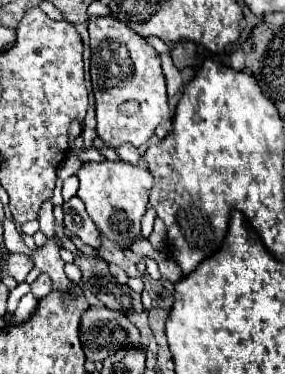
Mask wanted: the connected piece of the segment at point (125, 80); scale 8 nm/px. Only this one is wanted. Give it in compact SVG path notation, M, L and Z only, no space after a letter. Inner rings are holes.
M113 17L89 19L89 35L91 83L97 103L97 135L101 137L105 147L111 149L121 147L123 143L141 147L153 135L155 127L171 117L161 57L141 35L129 31L129 27ZM127 99L135 99L141 103L141 111L133 117L123 117L117 109L119 103Z

